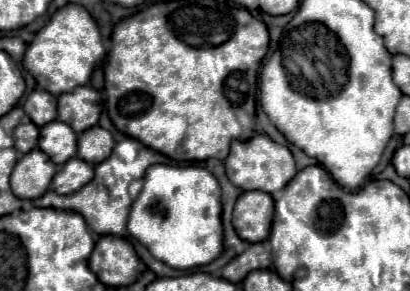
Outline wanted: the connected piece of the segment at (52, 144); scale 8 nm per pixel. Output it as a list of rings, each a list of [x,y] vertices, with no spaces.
[[[53,120],[51,124],[45,124],[39,134],[39,148],[51,156],[55,164],[65,164],[69,158],[75,156],[77,148],[77,134],[69,124],[63,124],[61,120]]]

